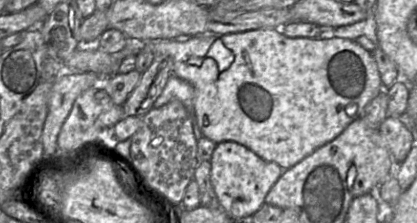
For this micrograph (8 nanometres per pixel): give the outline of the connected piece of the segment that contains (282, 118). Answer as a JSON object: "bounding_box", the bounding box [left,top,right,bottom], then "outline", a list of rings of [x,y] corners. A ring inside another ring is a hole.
{"bounding_box":[114,28,384,170],"outline":[[[262,28],[225,35],[196,35],[182,39],[153,39],[145,42],[130,42],[123,50],[114,55],[116,59],[122,61],[127,56],[137,55],[142,48],[148,48],[154,54],[154,58],[164,57],[170,60],[173,75],[192,85],[194,89],[195,121],[203,137],[216,144],[226,141],[239,143],[263,160],[278,164],[283,170],[293,167],[316,149],[339,136],[349,124],[363,116],[366,105],[384,89],[372,54],[355,40],[338,36],[290,38],[285,36],[281,29]]]}

